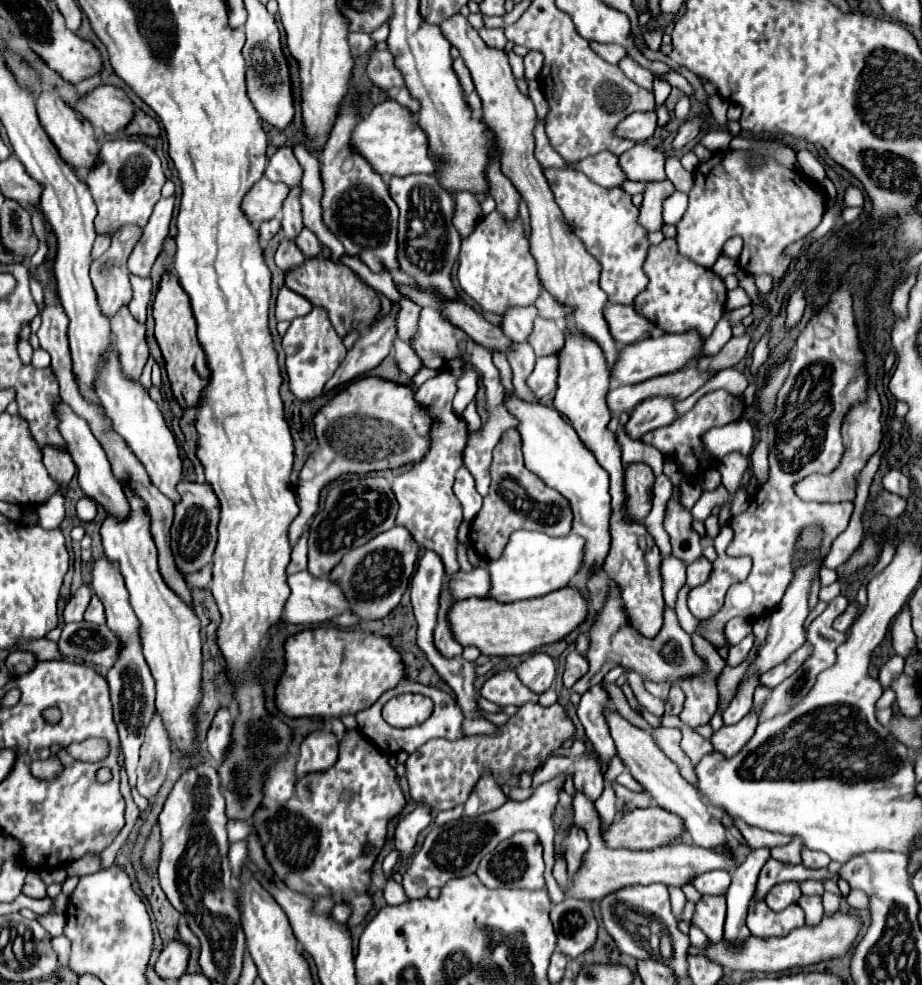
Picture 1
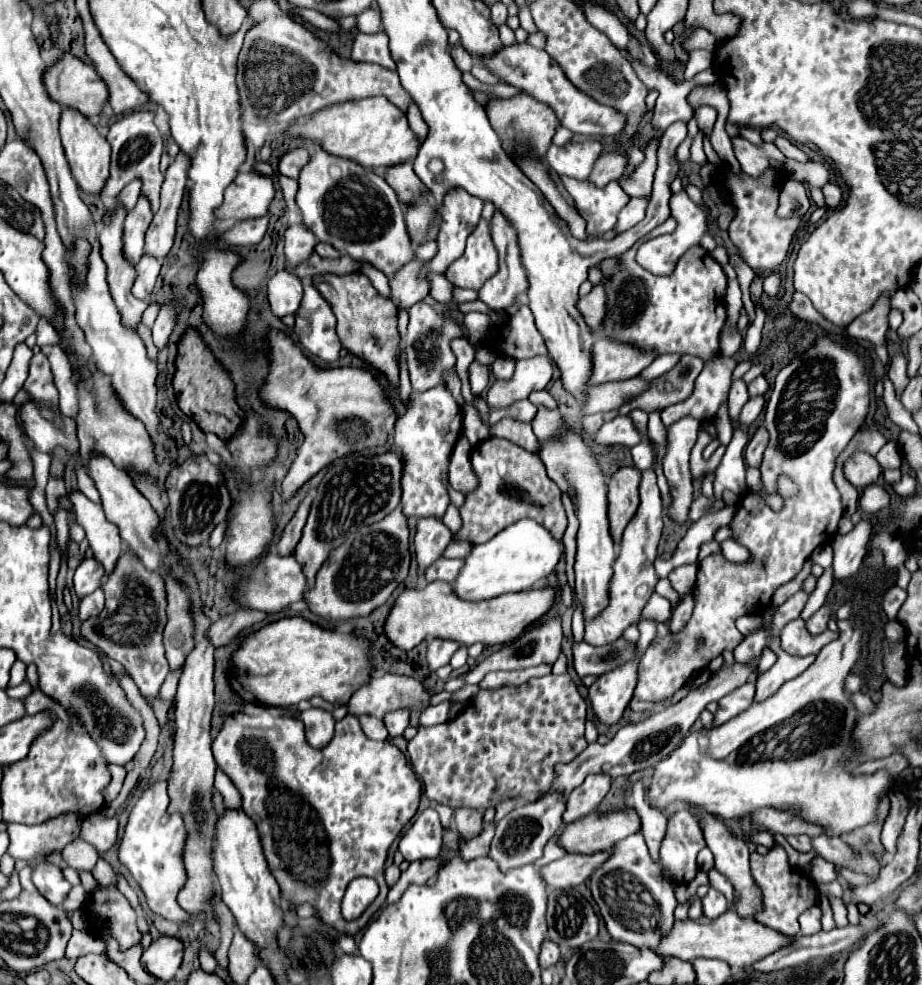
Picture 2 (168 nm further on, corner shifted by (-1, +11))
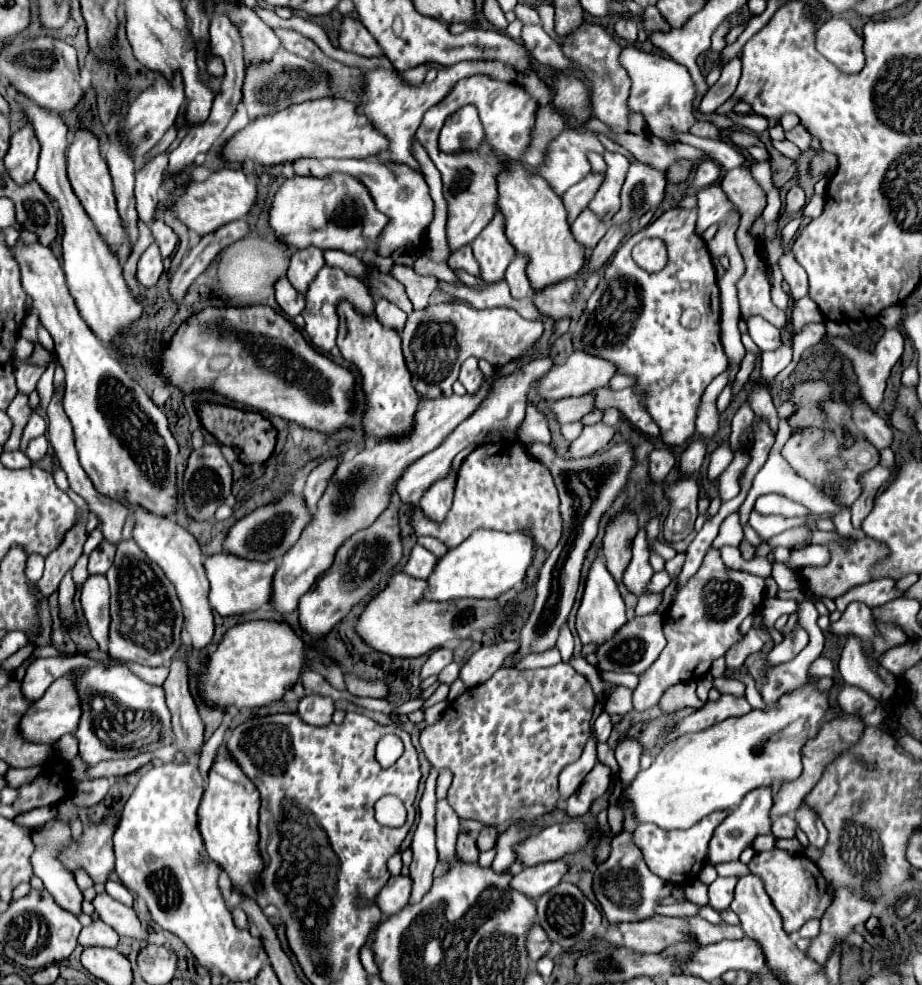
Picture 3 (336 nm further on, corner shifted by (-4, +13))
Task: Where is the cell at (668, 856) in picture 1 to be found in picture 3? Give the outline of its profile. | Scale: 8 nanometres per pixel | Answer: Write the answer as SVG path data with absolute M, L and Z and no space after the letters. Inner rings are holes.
M564 860L536 864L530 868L522 868L520 874L512 876L510 886L512 886L512 890L518 890L520 894L524 894L532 900L538 900L552 886L556 886L566 872L568 872L568 866Z

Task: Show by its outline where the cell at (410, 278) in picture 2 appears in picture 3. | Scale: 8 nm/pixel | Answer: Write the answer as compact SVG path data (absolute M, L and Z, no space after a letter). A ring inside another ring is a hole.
M484 74L462 78L442 102L426 110L422 124L416 132L416 140L426 148L428 156L442 174L444 198L448 202L446 236L452 252L464 244L470 244L496 216L498 174L504 172L510 162L522 162L524 154L528 152L528 146L532 144L536 110L536 100L522 86L512 82L500 82ZM466 104L474 104L478 108L478 118L484 126L484 142L478 150L458 150L452 154L442 152L438 148L438 134L444 126L444 120Z

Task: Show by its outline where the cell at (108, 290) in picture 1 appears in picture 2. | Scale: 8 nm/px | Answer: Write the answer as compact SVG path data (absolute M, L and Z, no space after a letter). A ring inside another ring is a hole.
M139 196L137 206L127 214L123 228L123 256L129 264L137 264L137 260L141 260L143 256L143 238L151 224L151 218L153 214L149 202Z

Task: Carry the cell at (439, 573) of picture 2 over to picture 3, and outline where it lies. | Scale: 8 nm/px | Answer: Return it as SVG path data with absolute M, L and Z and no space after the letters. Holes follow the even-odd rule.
M416 544L404 566L404 572L412 578L428 578L428 574L432 572L432 562L436 562L436 556L432 552L424 550L424 546Z

